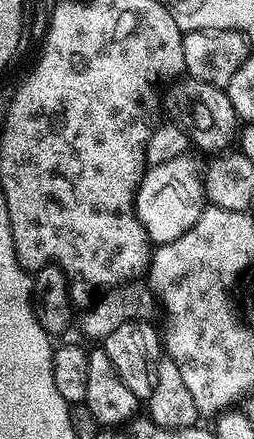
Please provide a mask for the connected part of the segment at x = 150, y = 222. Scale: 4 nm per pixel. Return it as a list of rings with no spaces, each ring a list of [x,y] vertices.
[[[187,153],[167,163],[150,166],[143,174],[135,195],[135,213],[141,219],[147,236],[157,245],[179,238],[200,218],[206,205],[201,165],[199,167]]]

